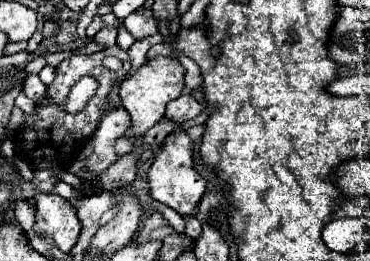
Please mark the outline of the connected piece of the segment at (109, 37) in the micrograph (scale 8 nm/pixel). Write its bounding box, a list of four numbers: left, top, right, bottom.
[92,27,116,49]

